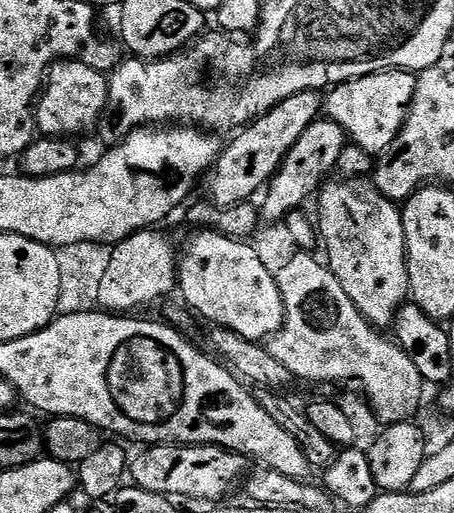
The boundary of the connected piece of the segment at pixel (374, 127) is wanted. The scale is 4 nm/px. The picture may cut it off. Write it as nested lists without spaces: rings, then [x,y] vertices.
[[[377,71],[349,79],[347,83],[329,88],[324,99],[324,111],[329,119],[344,128],[353,146],[368,149],[368,153],[377,157],[396,141],[406,124],[417,84],[418,75],[413,71]]]

